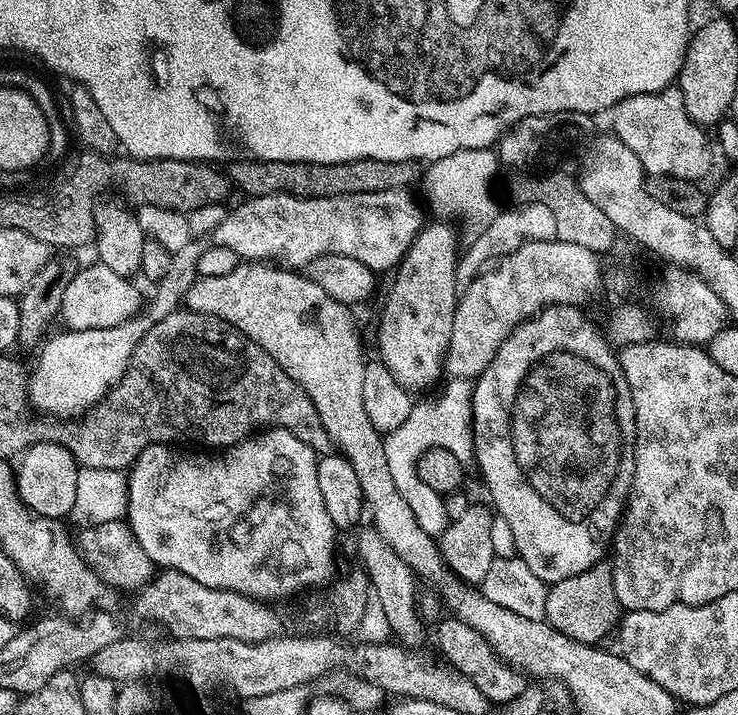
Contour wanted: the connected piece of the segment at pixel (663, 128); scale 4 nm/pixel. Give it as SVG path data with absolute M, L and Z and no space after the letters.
M679 87L663 88L661 92L651 92L650 94L634 94L624 96L610 110L612 116L611 135L616 136L642 162L645 173L649 177L673 176L674 178L690 179L697 182L703 181L703 176L712 168L712 148L708 145L708 136L701 125L696 124L686 114L686 102L682 102L682 94Z

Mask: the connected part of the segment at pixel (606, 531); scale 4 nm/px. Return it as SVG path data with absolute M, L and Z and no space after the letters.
M558 304L545 308L543 312L537 312L530 320L525 320L519 328L515 328L508 335L506 342L502 342L490 366L486 366L486 370L482 370L482 374L475 377L472 386L474 433L471 449L476 452L476 464L484 475L484 484L488 487L489 494L492 495L491 507L510 522L519 559L524 560L526 566L530 566L530 570L534 570L534 574L538 574L538 578L547 585L582 574L583 571L590 570L605 559L616 535L620 518L624 515L624 505L628 503L628 492L632 489L632 479L636 469L634 462L636 411L632 391L626 382L626 374L620 365L617 349L610 343L609 337L601 329L600 333L580 312L583 311L579 307Z

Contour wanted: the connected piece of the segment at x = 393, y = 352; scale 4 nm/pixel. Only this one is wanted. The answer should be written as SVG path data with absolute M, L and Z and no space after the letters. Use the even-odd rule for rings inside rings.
M425 223L414 238L410 250L395 269L396 281L380 312L378 360L389 368L390 374L411 394L427 393L441 383L440 375L443 377L446 372L450 334L454 330L456 317L456 232L448 225L451 223L436 223L440 224Z

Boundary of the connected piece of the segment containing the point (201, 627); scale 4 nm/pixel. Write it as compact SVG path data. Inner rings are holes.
M157 571L137 596L137 614L161 624L172 638L234 638L257 644L282 632L282 616L271 603L234 590L202 586L202 582L194 582L194 578L181 572Z

